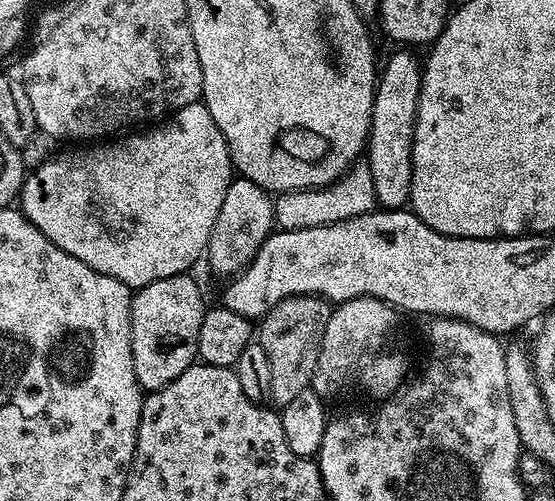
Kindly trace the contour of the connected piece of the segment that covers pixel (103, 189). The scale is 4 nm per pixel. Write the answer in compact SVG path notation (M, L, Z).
M201 101L146 129L146 133L133 131L104 143L73 147L70 153L58 152L26 176L19 194L21 212L51 243L133 291L159 279L189 273L192 265L206 256L211 227L215 227L219 207L227 199L227 187L235 179L227 139Z

